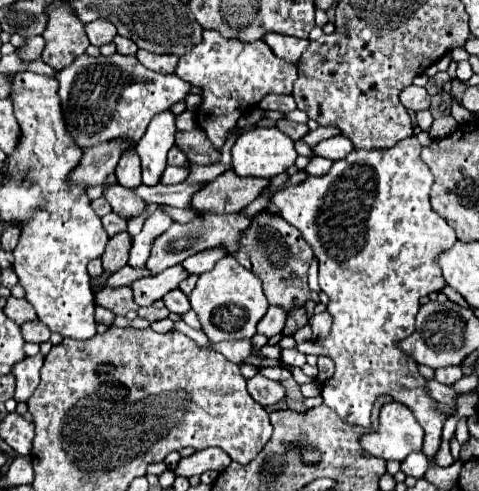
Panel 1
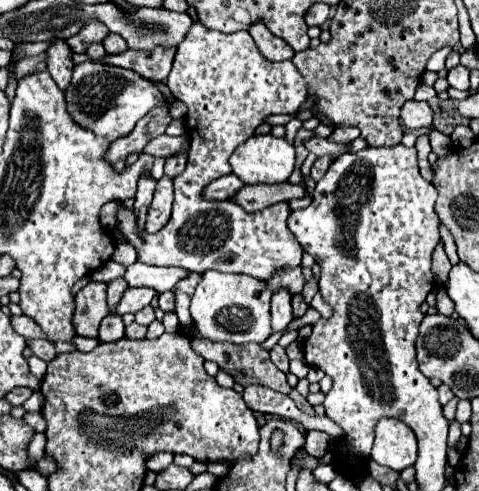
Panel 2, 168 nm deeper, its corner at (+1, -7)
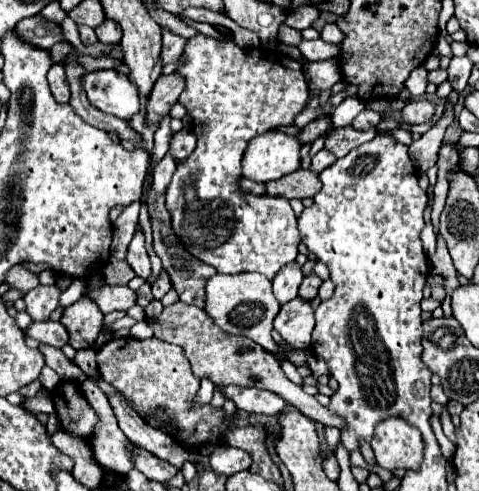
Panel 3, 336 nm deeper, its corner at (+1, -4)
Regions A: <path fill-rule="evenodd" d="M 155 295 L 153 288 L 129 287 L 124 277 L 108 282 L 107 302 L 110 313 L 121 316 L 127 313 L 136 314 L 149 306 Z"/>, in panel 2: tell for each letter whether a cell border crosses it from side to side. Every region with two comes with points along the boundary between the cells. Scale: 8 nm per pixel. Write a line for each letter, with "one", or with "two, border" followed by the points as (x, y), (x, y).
A: two, border (129, 287), (116, 304), (116, 312)

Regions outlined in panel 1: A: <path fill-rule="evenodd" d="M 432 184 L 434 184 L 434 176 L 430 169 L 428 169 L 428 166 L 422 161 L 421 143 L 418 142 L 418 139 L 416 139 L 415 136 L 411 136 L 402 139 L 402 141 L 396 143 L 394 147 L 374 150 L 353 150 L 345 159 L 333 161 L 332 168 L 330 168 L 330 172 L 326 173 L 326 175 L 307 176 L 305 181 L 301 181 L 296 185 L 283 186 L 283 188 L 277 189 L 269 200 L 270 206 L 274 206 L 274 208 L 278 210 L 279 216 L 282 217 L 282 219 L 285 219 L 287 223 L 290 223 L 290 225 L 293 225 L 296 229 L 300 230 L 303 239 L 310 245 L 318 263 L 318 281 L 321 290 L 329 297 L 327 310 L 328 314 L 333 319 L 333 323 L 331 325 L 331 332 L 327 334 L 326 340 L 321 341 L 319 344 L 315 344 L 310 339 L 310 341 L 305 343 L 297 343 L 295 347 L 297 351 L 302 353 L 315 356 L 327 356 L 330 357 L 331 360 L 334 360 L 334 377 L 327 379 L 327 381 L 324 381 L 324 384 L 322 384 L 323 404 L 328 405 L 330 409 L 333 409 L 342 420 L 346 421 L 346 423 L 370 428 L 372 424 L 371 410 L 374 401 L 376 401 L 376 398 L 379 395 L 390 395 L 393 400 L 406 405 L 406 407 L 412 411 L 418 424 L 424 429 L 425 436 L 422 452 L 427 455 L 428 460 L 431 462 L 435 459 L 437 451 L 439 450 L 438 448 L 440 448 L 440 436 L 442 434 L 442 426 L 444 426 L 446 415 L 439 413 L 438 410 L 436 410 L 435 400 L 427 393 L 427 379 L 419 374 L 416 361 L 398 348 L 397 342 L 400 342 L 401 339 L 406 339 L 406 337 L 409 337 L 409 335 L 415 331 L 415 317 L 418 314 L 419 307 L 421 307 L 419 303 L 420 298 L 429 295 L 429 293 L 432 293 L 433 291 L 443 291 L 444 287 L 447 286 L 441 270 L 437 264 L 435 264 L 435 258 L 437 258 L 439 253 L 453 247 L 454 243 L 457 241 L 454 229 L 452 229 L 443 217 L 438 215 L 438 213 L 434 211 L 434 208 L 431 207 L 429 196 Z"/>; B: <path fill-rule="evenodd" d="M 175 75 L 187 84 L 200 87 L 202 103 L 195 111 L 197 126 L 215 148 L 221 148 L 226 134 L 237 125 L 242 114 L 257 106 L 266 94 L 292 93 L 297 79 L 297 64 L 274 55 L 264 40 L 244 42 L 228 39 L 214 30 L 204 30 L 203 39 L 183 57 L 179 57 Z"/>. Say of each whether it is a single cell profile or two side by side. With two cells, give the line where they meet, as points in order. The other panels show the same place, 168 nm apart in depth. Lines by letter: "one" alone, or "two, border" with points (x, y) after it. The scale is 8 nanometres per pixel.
A: one
B: one

